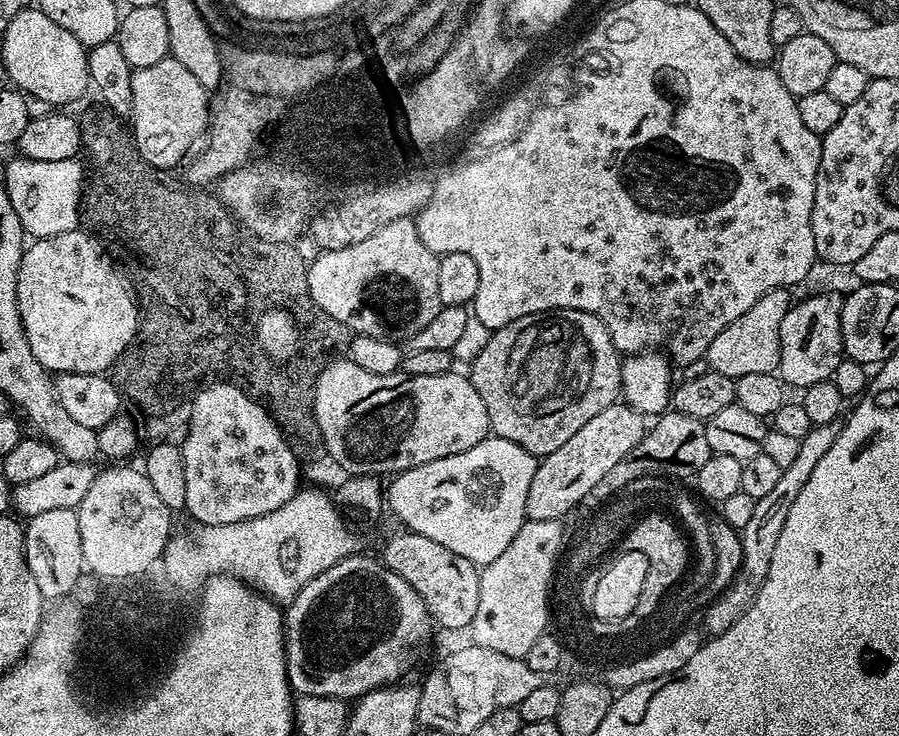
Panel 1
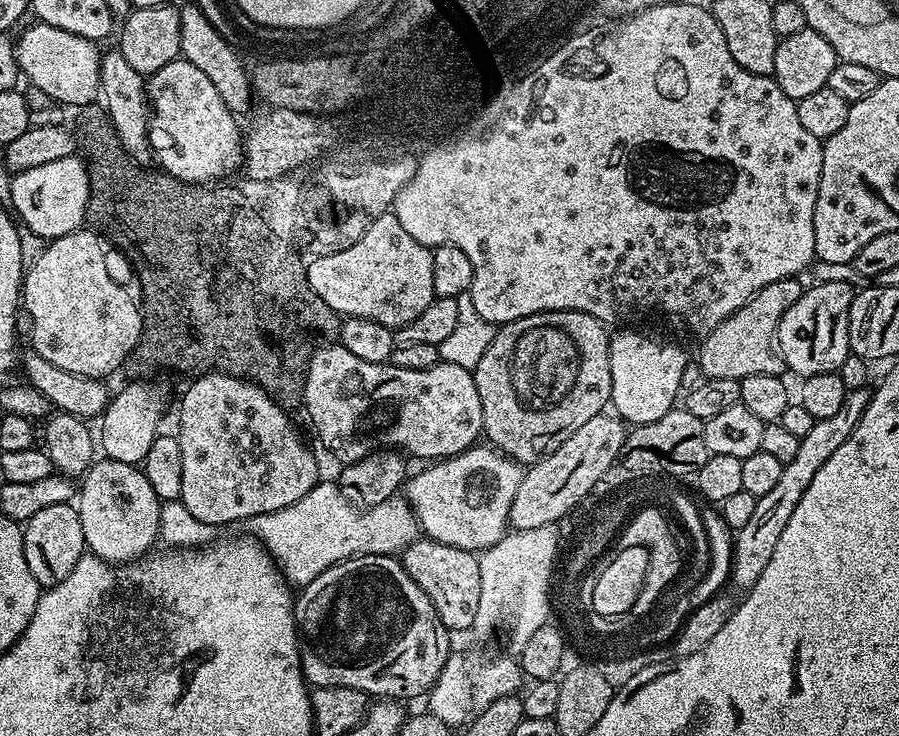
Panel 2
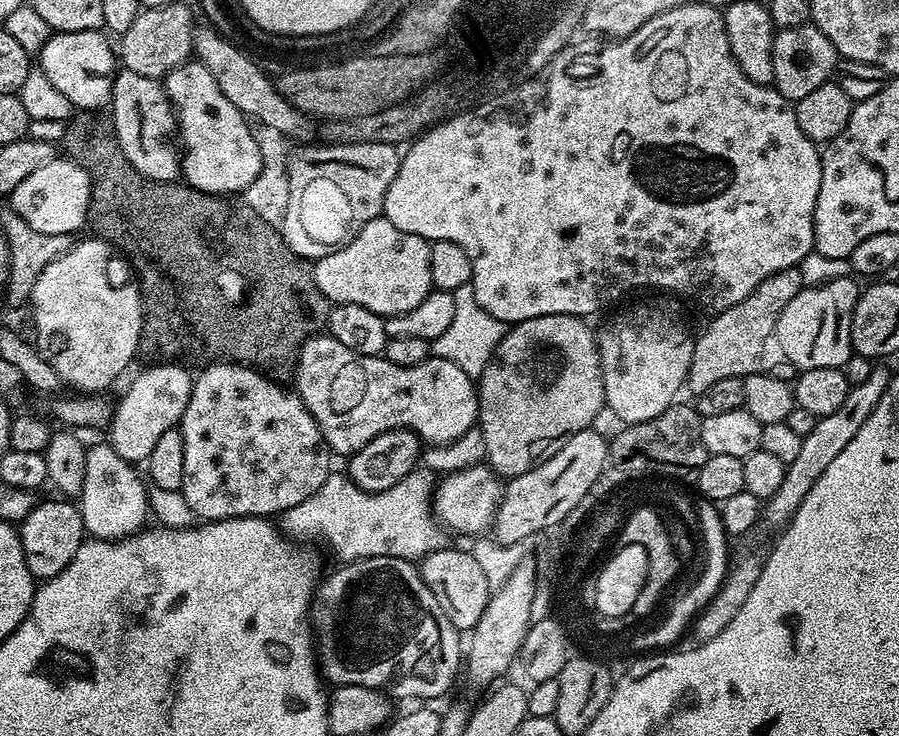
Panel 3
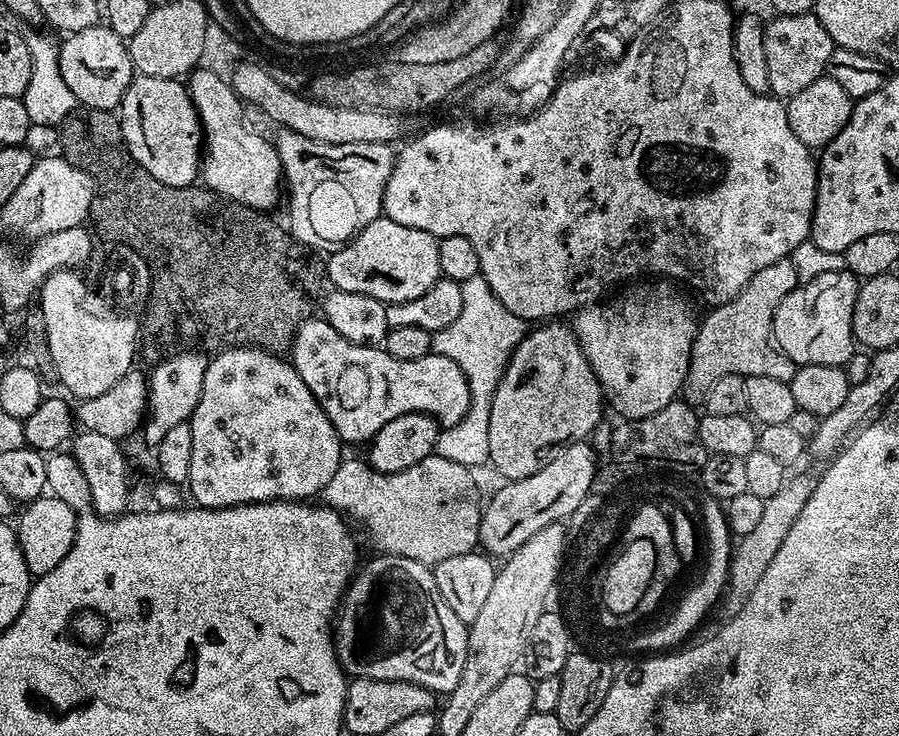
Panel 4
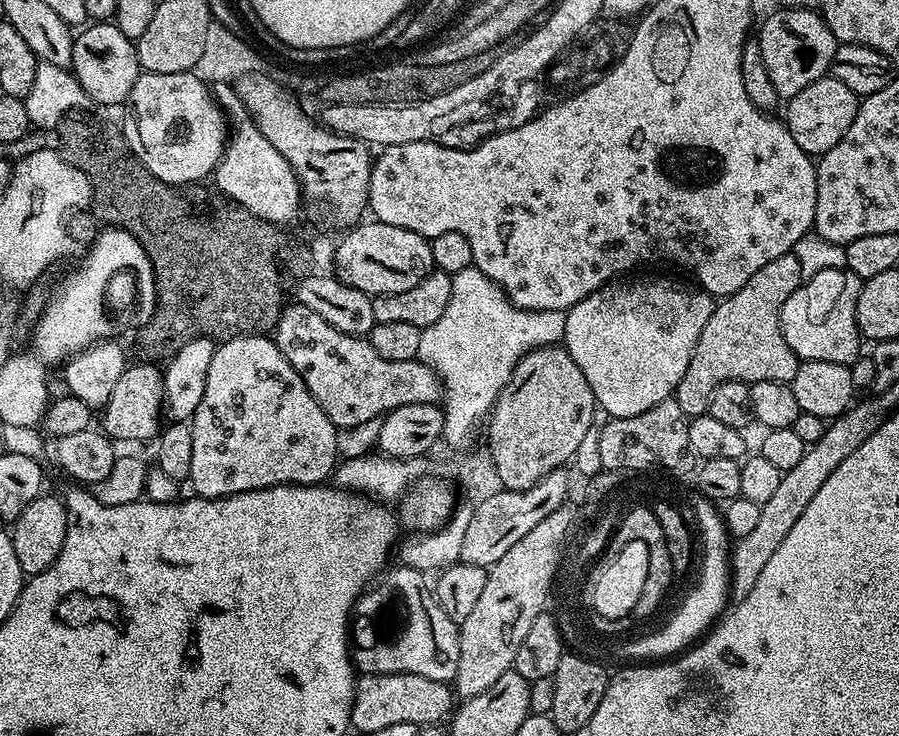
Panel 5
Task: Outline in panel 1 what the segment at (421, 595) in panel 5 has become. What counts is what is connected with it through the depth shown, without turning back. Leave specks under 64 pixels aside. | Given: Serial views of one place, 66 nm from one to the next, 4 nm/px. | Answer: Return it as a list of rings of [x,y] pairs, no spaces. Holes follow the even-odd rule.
[[[353,554],[346,557],[342,562],[330,566],[318,578],[314,578],[302,591],[294,597],[292,603],[287,605],[284,617],[284,657],[286,658],[286,670],[288,671],[288,685],[291,686],[296,696],[329,696],[339,700],[355,702],[367,692],[373,692],[379,688],[395,686],[405,679],[404,675],[416,664],[416,655],[420,652],[420,647],[432,636],[434,621],[432,615],[428,613],[428,607],[418,598],[418,590],[406,582],[406,578],[398,578],[394,570],[385,566],[383,559],[372,556],[360,556]]]

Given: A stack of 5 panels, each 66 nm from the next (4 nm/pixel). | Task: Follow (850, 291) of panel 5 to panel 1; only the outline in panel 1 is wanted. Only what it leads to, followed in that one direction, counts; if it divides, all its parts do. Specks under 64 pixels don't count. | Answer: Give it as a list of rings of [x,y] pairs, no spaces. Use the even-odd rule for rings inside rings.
[[[820,292],[806,300],[797,299],[792,309],[782,318],[780,331],[780,367],[778,375],[789,389],[803,390],[822,382],[831,380],[834,370],[838,370],[838,362],[845,359],[844,343],[842,342],[842,306],[844,296],[836,292]]]

